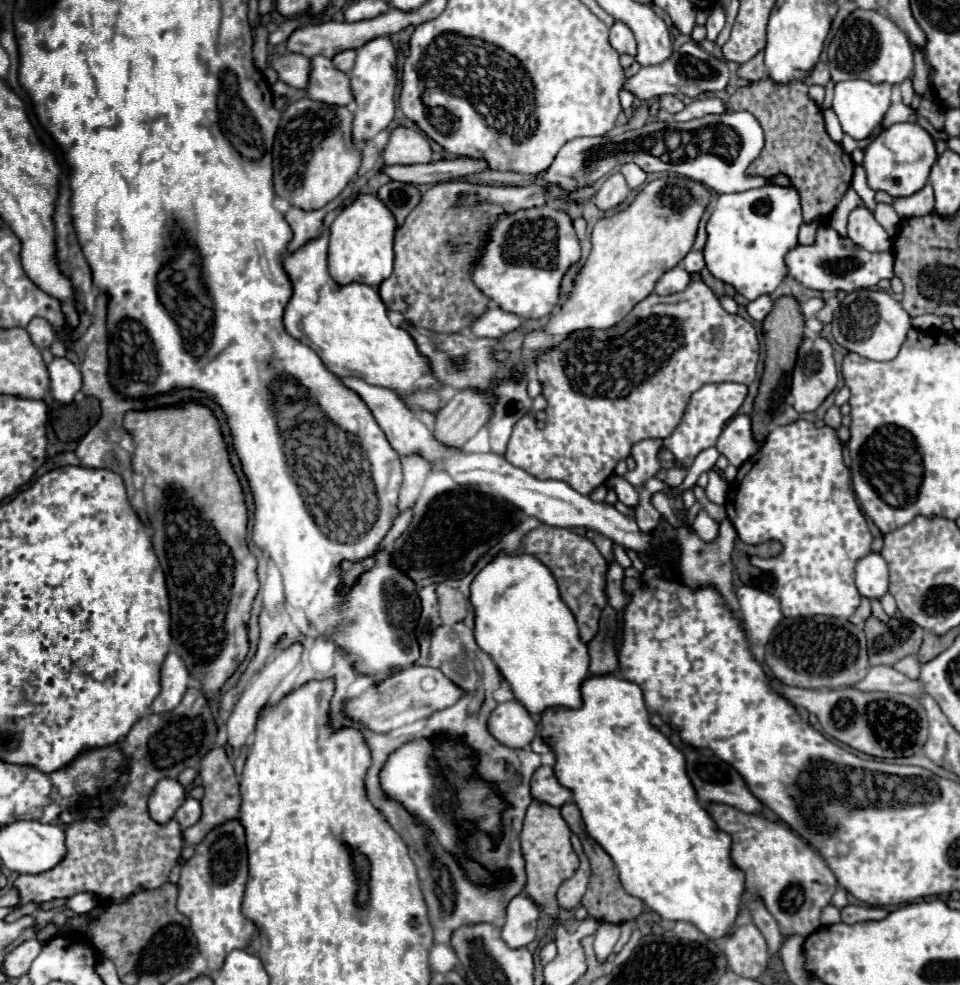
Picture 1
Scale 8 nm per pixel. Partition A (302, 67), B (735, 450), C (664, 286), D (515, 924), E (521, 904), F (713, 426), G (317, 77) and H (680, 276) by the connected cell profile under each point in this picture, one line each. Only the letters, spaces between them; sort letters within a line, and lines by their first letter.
A
B
C H
D E
F
G

